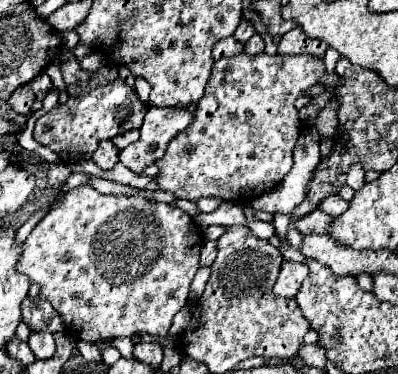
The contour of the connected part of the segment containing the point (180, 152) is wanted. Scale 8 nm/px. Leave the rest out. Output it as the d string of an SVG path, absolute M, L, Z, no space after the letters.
M242 52L238 56L214 62L206 92L198 102L194 122L190 124L190 128L186 128L186 132L180 132L168 144L164 156L156 162L156 166L160 168L160 174L154 176L158 190L170 192L176 198L186 198L190 202L198 202L200 198L210 196L234 202L240 200L246 204L250 204L262 192L270 192L290 172L294 144L304 130L304 122L300 120L300 112L294 102L298 100L298 96L306 94L308 88L320 84L324 76L324 58L316 58L310 54L246 56Z

